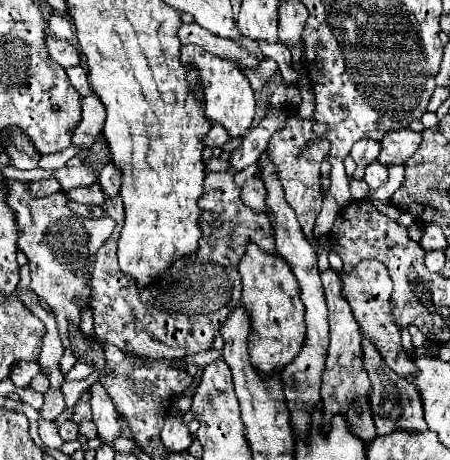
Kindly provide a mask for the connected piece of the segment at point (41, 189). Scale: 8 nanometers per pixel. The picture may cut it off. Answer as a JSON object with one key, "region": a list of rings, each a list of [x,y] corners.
{"region":[[[55,178],[39,180],[39,182],[29,182],[29,192],[35,198],[39,198],[39,196],[51,196],[53,192],[61,192],[61,184],[55,182]]]}

